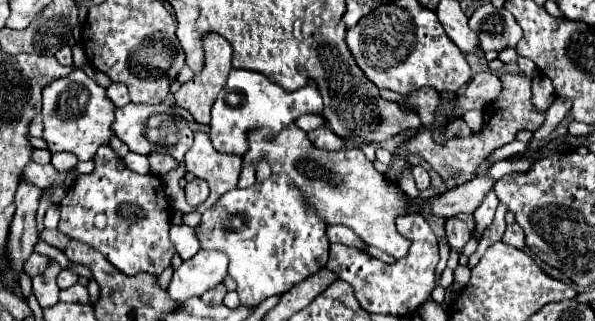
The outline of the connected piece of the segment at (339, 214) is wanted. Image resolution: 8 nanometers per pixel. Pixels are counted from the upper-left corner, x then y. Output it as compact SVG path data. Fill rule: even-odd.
M292 123L280 133L270 129L256 129L256 133L250 133L250 151L244 155L244 161L258 165L262 157L266 157L274 173L288 173L292 177L296 187L304 193L308 207L314 207L328 225L346 225L368 245L378 247L396 259L406 257L410 241L396 231L396 219L418 213L420 207L398 185L392 185L378 173L360 149L316 149L306 133Z

